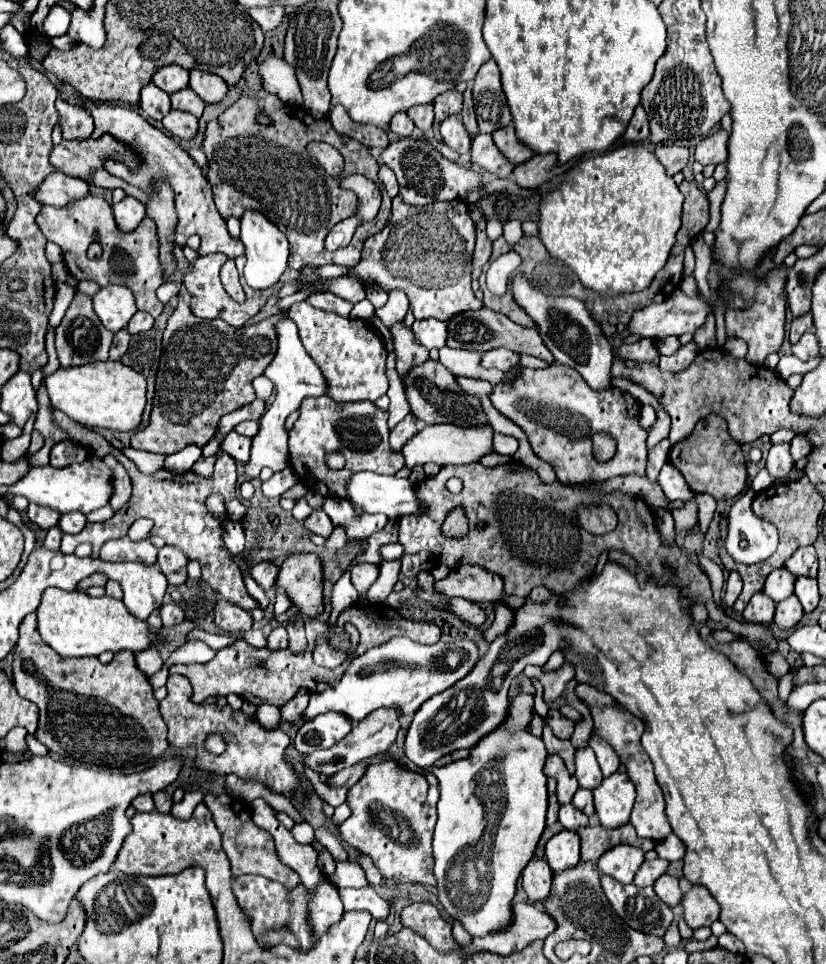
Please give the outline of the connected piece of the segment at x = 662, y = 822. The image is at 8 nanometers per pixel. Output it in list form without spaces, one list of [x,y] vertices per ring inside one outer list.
[[[589,707],[589,713],[595,723],[595,733],[599,737],[603,737],[619,753],[621,763],[627,767],[627,775],[631,777],[631,781],[637,787],[637,799],[635,799],[633,813],[631,813],[631,825],[635,827],[637,835],[653,839],[653,841],[665,839],[671,833],[671,825],[665,815],[665,801],[663,801],[661,787],[655,781],[651,759],[647,757],[645,749],[641,747],[643,721],[639,721],[635,715],[631,715],[623,709],[617,709],[617,707]]]

